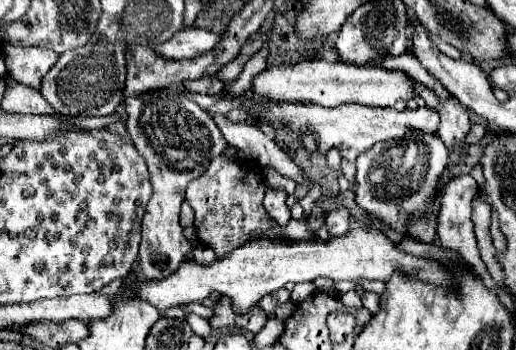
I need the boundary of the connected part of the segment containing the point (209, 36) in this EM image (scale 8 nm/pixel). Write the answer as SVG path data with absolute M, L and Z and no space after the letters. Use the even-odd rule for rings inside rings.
M189 27L177 31L169 41L155 45L153 51L165 59L191 59L203 51L211 51L215 43L219 43L219 33Z

